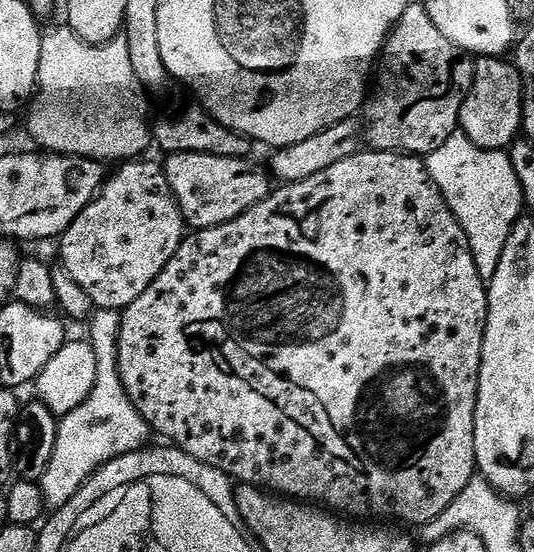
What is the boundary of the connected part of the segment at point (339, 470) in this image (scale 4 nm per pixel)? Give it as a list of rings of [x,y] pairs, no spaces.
[[[357,150],[352,155],[342,158],[342,162],[334,162],[334,166],[326,166],[326,170],[318,170],[318,174],[310,174],[310,178],[302,178],[293,184],[277,187],[269,192],[265,200],[258,202],[253,208],[246,210],[238,218],[234,218],[222,226],[201,228],[185,235],[178,250],[170,258],[170,262],[166,262],[166,266],[158,274],[158,278],[154,278],[154,282],[150,282],[148,289],[129,308],[123,309],[120,317],[120,334],[117,338],[117,366],[125,394],[157,437],[158,435],[165,436],[168,439],[165,441],[169,445],[190,454],[195,460],[206,466],[225,472],[233,481],[240,484],[252,484],[255,488],[263,488],[296,502],[315,502],[333,513],[343,514],[348,518],[389,516],[390,519],[401,520],[404,524],[423,526],[429,524],[434,518],[438,518],[438,514],[442,514],[442,510],[446,510],[446,506],[450,506],[450,502],[454,502],[454,498],[458,498],[458,494],[462,494],[462,490],[466,490],[466,486],[478,472],[474,454],[474,414],[476,413],[480,363],[482,362],[484,323],[487,317],[488,290],[485,277],[478,274],[478,266],[474,262],[474,254],[470,250],[470,242],[466,238],[466,230],[462,230],[455,214],[449,210],[442,194],[428,177],[425,161],[416,154]]]

